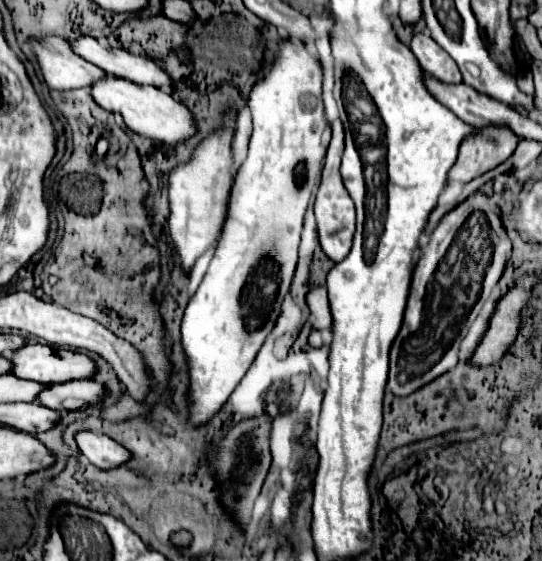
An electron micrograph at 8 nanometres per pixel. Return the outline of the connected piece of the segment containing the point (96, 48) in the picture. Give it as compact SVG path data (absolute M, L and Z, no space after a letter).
M78 37L76 41L72 41L72 47L78 55L114 77L128 79L140 85L152 85L158 89L174 89L172 77L150 57L132 55L124 49L112 49L106 41L98 41L94 37Z

